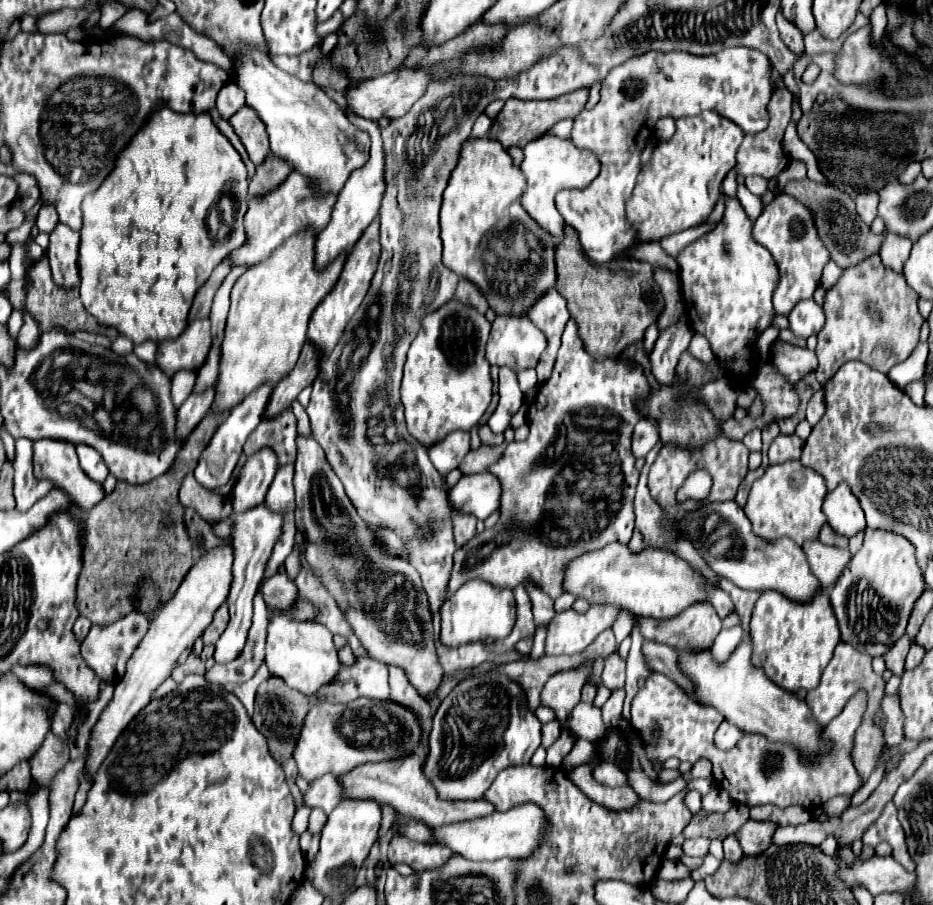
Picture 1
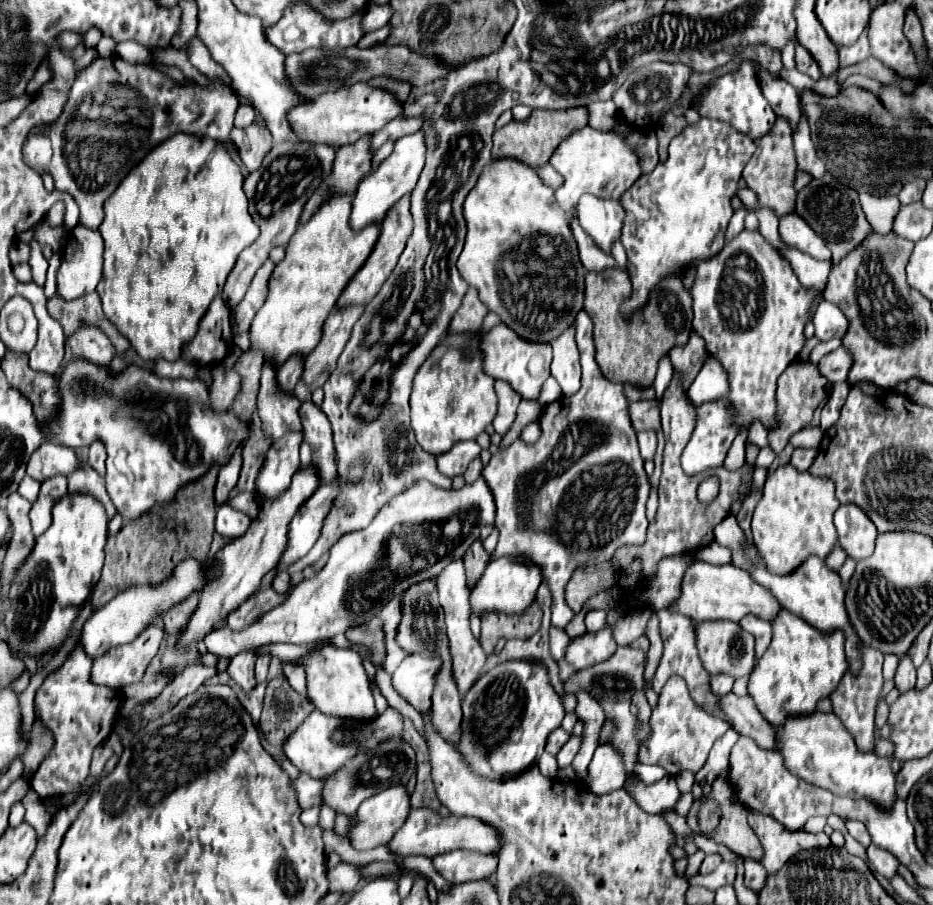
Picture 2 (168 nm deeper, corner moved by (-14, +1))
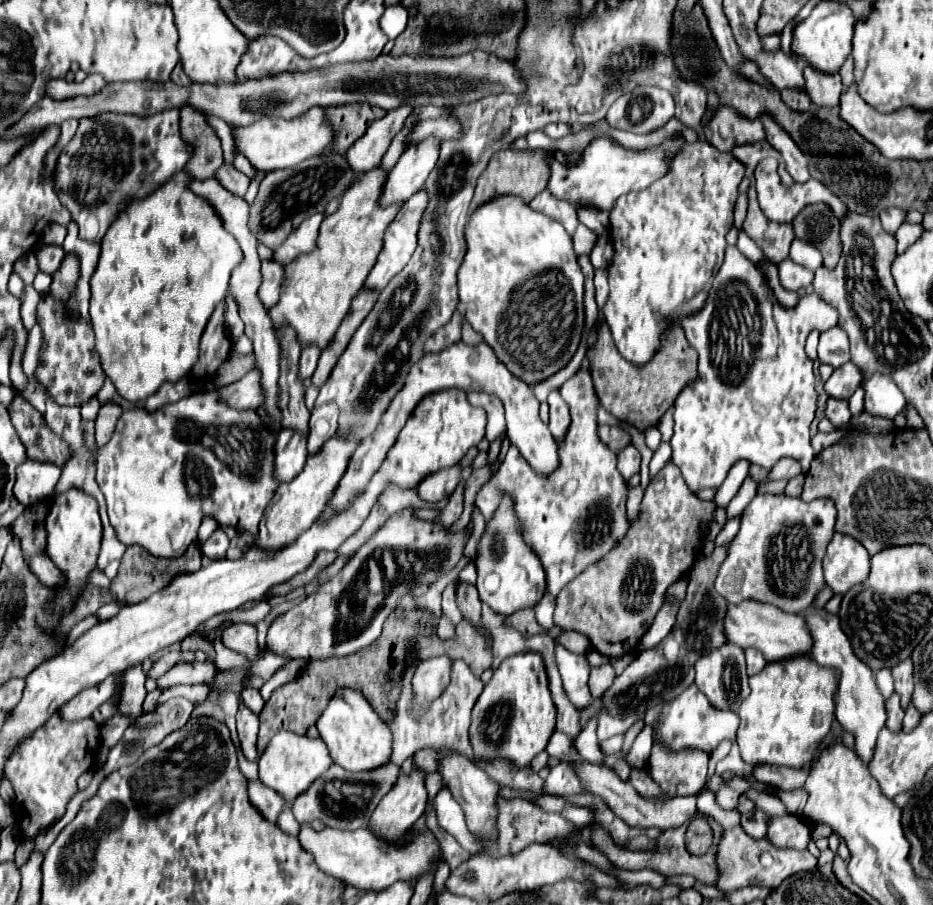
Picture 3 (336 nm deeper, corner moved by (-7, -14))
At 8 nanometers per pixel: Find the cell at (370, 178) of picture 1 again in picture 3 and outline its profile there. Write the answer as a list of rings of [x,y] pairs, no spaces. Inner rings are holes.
[[[423,139],[407,147],[383,183],[379,207],[403,203],[413,193],[423,189],[423,183],[431,173],[431,167],[435,167],[437,157],[439,139]]]

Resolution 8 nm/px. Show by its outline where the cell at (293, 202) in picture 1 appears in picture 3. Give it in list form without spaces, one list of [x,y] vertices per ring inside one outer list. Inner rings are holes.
[[[401,105],[393,111],[387,111],[387,115],[379,121],[375,121],[367,133],[363,137],[359,137],[349,151],[345,153],[345,161],[347,165],[355,171],[355,173],[365,173],[371,171],[379,165],[381,157],[385,155],[387,147],[391,145],[393,137],[403,129],[405,119],[411,115],[411,107],[409,105]]]

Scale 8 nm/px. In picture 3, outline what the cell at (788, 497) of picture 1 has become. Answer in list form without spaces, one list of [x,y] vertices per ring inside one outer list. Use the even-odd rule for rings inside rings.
[[[757,493],[745,507],[741,529],[731,541],[729,555],[721,563],[715,589],[729,603],[755,599],[773,603],[787,613],[801,613],[823,587],[823,555],[835,533],[835,503],[831,499],[815,499],[805,503],[785,493]],[[791,535],[791,549],[787,543]]]

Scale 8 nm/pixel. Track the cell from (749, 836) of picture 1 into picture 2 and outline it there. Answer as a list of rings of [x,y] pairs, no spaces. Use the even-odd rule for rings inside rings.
[[[730,800],[726,804],[726,814],[720,820],[714,840],[744,860],[760,860],[762,856],[762,846],[746,822],[746,808],[740,808]]]

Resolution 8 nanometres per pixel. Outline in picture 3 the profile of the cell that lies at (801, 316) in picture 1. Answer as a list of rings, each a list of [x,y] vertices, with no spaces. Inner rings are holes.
[[[831,327],[819,335],[819,361],[829,363],[833,367],[841,367],[849,361],[849,341],[847,333],[839,327]]]

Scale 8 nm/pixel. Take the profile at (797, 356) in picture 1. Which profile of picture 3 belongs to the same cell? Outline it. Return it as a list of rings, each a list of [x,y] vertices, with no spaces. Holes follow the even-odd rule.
[[[849,361],[831,373],[831,377],[825,381],[825,391],[835,399],[849,399],[861,385],[861,379],[861,371]]]

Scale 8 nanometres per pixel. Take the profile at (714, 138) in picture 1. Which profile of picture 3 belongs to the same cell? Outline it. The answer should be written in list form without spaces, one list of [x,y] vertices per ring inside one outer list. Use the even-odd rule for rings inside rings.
[[[703,141],[685,143],[683,149],[671,159],[669,171],[659,181],[655,181],[651,187],[647,187],[647,191],[641,191],[639,195],[623,195],[623,199],[619,199],[619,203],[615,203],[615,207],[611,209],[609,231],[611,231],[611,241],[613,241],[613,247],[615,247],[615,257],[613,257],[611,267],[609,267],[609,289],[611,291],[609,291],[609,301],[603,307],[603,317],[605,317],[605,321],[611,329],[617,351],[627,361],[631,361],[635,365],[641,365],[641,363],[647,363],[647,359],[651,359],[651,355],[655,353],[655,341],[657,341],[655,339],[655,321],[657,321],[655,315],[659,315],[659,319],[663,321],[663,327],[665,327],[667,319],[679,319],[679,317],[695,313],[699,307],[703,307],[703,303],[707,299],[707,291],[711,289],[711,277],[719,269],[719,265],[723,263],[723,253],[725,253],[725,245],[727,245],[725,235],[733,227],[733,203],[739,195],[737,185],[741,183],[743,175],[745,175],[745,165],[733,153],[721,153],[721,157],[719,157],[719,151],[705,145]]]

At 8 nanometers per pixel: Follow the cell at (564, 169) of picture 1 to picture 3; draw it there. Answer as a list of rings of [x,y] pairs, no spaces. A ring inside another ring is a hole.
[[[675,133],[673,139],[665,141],[663,145],[655,149],[645,149],[645,151],[631,151],[625,149],[623,145],[611,143],[609,139],[593,139],[585,151],[583,159],[573,165],[565,167],[559,161],[551,161],[551,179],[547,189],[557,197],[565,199],[573,207],[595,207],[601,211],[611,211],[615,201],[633,191],[643,191],[647,189],[655,179],[663,177],[663,171],[667,171],[667,163],[675,153],[679,153],[683,145],[683,135]]]

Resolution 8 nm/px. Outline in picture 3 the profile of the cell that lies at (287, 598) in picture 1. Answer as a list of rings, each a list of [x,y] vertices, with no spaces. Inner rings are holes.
[[[233,623],[223,629],[223,645],[245,655],[249,661],[259,661],[263,657],[257,645],[257,627],[251,623]]]

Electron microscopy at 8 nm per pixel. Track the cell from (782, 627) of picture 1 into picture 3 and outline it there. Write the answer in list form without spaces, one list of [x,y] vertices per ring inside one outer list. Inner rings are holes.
[[[795,655],[783,661],[773,661],[763,667],[761,673],[749,677],[751,693],[743,699],[739,707],[739,729],[737,743],[741,749],[741,757],[749,765],[787,765],[787,767],[805,767],[805,763],[815,755],[819,741],[829,733],[831,721],[835,717],[835,691],[839,687],[839,675],[831,669],[819,667],[807,655]]]

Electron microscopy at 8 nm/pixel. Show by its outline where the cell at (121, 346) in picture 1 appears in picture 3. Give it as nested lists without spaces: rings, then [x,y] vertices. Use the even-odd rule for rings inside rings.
[[[97,397],[85,401],[85,403],[83,403],[83,409],[81,409],[83,419],[85,419],[85,421],[95,421],[95,419],[97,419],[97,413],[99,413],[99,407],[101,407],[101,403],[99,403]]]

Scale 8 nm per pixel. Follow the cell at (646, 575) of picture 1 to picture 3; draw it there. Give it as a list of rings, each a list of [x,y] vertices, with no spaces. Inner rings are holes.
[[[745,599],[737,605],[727,603],[723,629],[725,629],[725,637],[729,643],[735,643],[743,649],[755,647],[765,655],[767,661],[779,661],[791,655],[809,653],[811,649],[811,637],[807,635],[807,625],[803,623],[803,617],[785,613],[771,603],[759,603],[753,599]]]

